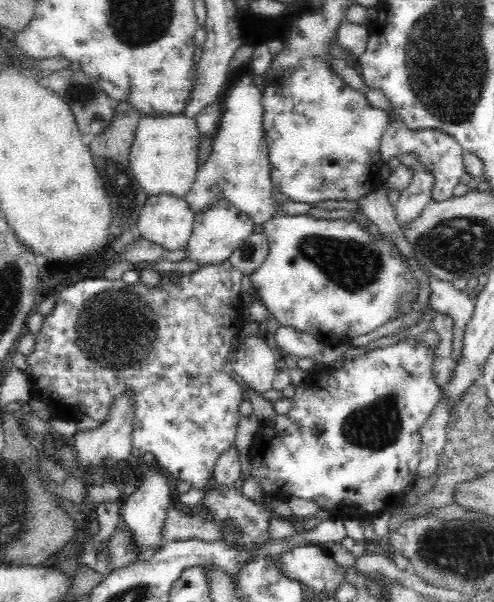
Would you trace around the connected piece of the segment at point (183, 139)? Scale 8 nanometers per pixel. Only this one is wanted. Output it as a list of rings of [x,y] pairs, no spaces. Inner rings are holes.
[[[178,115],[141,116],[128,161],[136,183],[147,196],[173,195],[184,198],[197,174],[201,137],[194,118]]]

